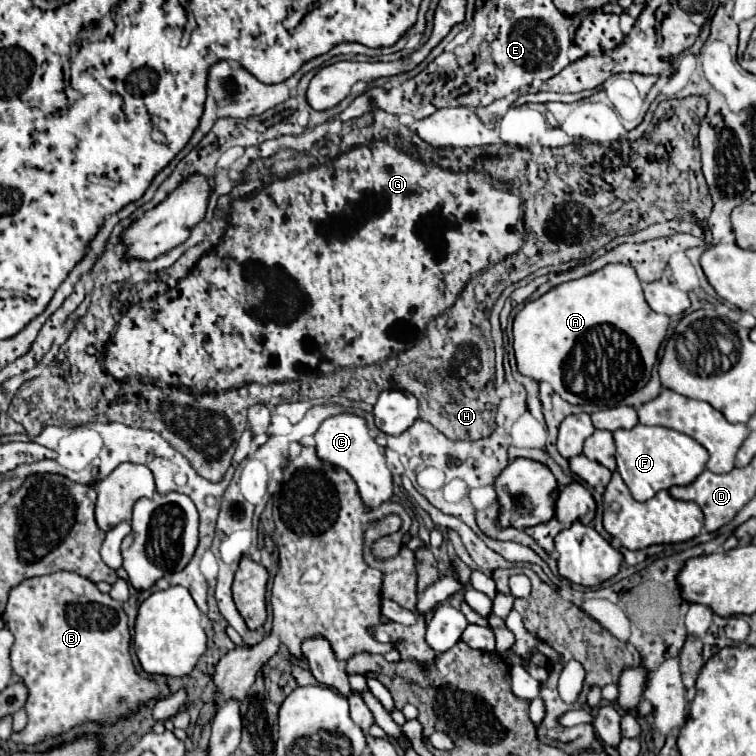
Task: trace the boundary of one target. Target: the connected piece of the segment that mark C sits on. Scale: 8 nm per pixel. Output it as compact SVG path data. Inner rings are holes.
M349 412L329 416L327 420L323 420L319 430L315 432L315 442L317 442L317 456L321 460L327 460L337 468L349 470L349 474L353 476L353 480L361 490L361 498L367 508L375 508L393 496L391 472L385 464L383 448L377 446L377 442L369 436L365 418Z

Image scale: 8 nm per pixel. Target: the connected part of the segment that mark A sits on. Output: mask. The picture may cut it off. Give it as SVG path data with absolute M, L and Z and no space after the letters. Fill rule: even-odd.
M607 264L593 274L551 288L547 294L527 302L523 310L517 312L513 320L517 368L521 374L537 382L549 382L553 390L571 404L595 404L611 408L649 382L651 368L657 360L657 350L667 334L667 326L669 316L653 312L645 302L635 270L627 264Z

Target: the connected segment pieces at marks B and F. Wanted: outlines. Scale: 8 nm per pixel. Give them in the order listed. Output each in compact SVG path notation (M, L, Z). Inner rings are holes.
M61 570L47 576L27 578L21 584L13 586L3 612L3 620L15 636L15 644L11 648L13 672L29 688L29 698L25 704L29 716L27 726L21 732L11 734L11 740L17 744L35 744L47 736L61 734L87 720L111 722L113 718L127 714L137 704L167 694L165 684L151 682L135 672L129 656L131 636L127 614L121 602L113 600L109 594L99 592L95 582L79 576L77 572Z
M637 424L631 430L615 430L613 438L617 446L617 472L639 502L645 502L659 490L669 490L675 484L685 486L693 482L705 470L709 460L707 450L699 442L663 426Z

